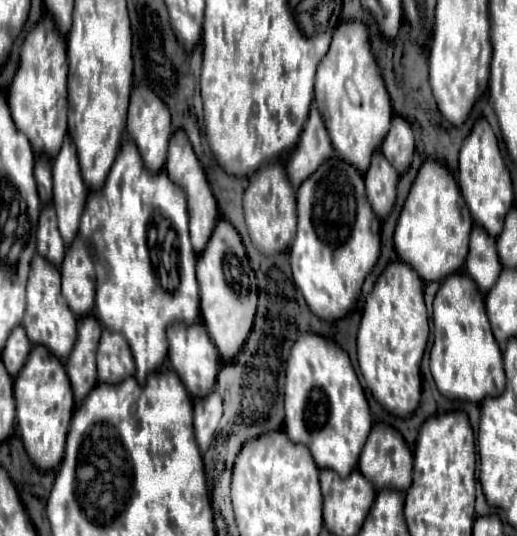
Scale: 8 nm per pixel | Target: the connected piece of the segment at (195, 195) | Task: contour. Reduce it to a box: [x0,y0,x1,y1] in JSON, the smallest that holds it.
[165,130,219,254]

